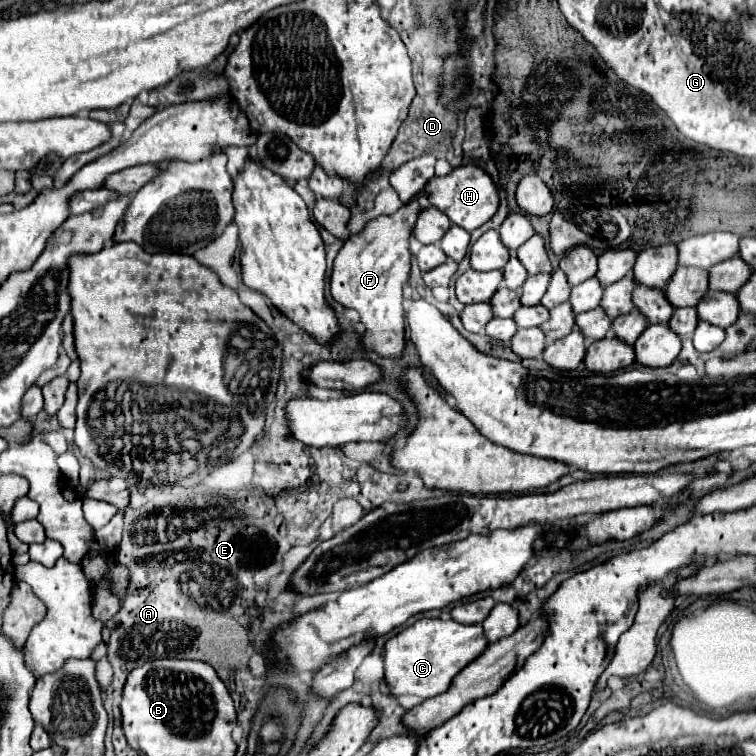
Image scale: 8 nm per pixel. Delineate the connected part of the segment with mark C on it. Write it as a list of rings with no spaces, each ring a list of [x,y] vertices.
[[[422,618],[386,642],[384,676],[392,684],[394,696],[414,694],[420,698],[432,698],[446,692],[454,676],[460,670],[464,670],[472,660],[476,660],[486,648],[488,648],[488,638],[480,624],[464,626],[454,620]]]

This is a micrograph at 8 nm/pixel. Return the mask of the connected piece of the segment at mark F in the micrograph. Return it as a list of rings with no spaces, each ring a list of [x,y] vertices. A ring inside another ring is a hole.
[[[412,198],[396,214],[370,220],[360,236],[346,240],[334,260],[330,294],[338,304],[360,312],[360,322],[366,326],[362,344],[382,356],[400,356],[404,350],[404,286],[412,268],[410,236],[420,212],[418,198]]]

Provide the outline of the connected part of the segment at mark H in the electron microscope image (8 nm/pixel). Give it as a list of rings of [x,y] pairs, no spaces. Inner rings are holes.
[[[474,164],[458,166],[450,174],[430,180],[430,184],[426,184],[424,192],[432,206],[436,206],[440,212],[444,212],[454,224],[458,224],[466,232],[472,232],[472,230],[480,228],[482,224],[486,224],[500,206],[498,186],[482,168],[478,168]]]

